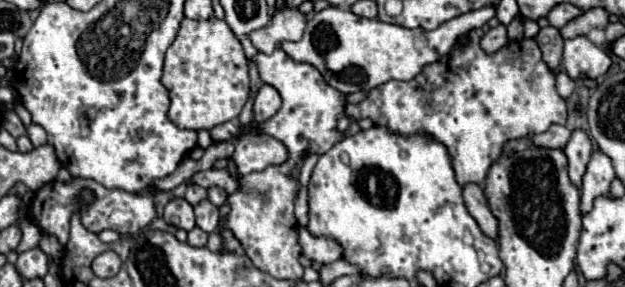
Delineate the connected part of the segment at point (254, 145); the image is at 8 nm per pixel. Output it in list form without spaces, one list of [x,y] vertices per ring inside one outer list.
[[[248,132],[236,144],[236,152],[232,158],[234,164],[238,166],[238,172],[246,176],[250,172],[264,170],[268,166],[284,164],[290,158],[290,154],[280,140],[274,140],[272,136],[266,134]]]

